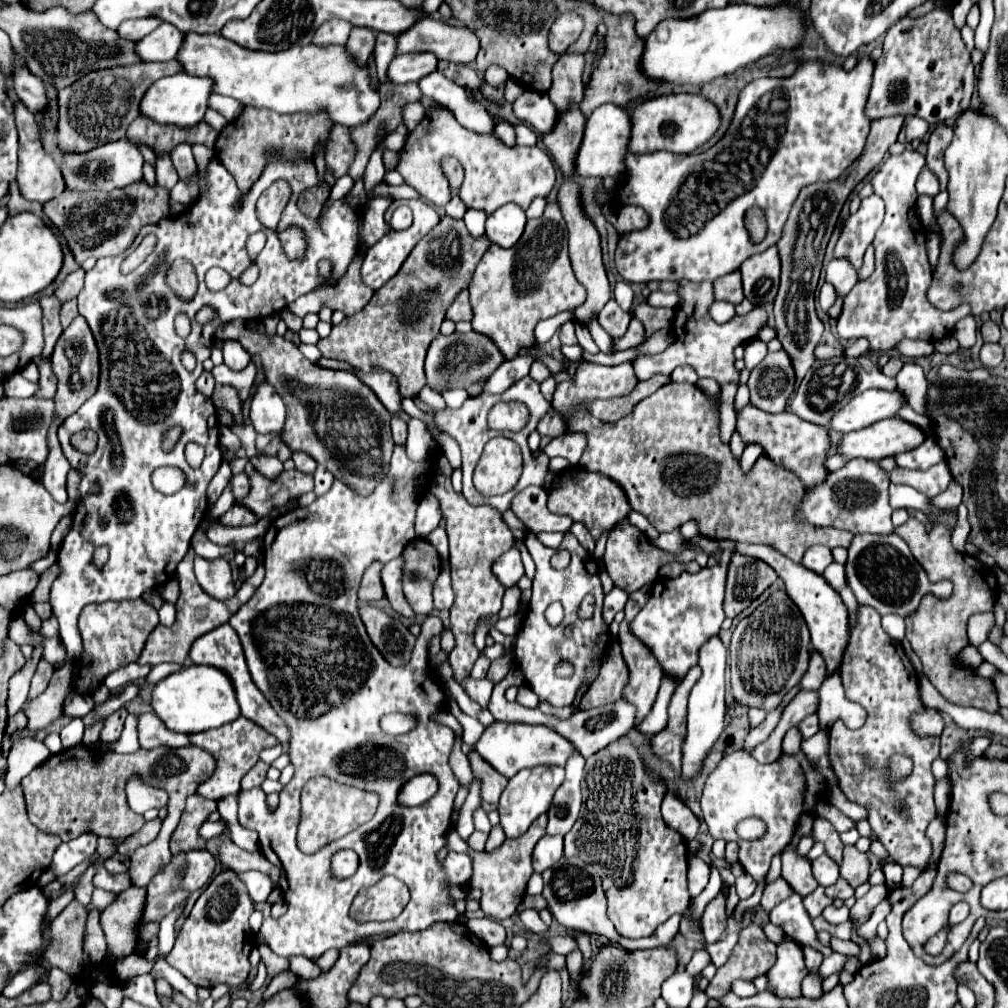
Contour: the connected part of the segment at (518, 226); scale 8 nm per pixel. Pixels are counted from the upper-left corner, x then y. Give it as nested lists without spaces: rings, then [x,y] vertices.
[[[505,203],[487,217],[487,237],[501,247],[513,247],[525,227],[525,211],[515,203]]]

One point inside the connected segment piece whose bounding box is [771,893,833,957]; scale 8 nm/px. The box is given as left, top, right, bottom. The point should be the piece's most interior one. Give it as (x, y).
(790, 915)

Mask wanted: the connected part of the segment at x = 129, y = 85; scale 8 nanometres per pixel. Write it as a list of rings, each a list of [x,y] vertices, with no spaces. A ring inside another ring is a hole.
[[[177,59],[163,63],[139,63],[129,67],[113,67],[93,71],[73,85],[59,91],[59,127],[57,145],[63,155],[89,153],[95,147],[123,139],[131,121],[139,115],[139,103],[147,89],[161,77],[183,73],[183,65]]]

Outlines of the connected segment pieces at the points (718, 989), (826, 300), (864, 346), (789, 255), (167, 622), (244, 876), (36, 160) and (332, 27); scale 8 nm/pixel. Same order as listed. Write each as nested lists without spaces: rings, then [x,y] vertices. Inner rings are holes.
[[[749,925],[739,933],[739,941],[733,947],[727,963],[717,969],[711,979],[705,995],[709,999],[721,999],[731,991],[733,981],[753,981],[759,975],[765,975],[777,961],[775,943],[771,943],[763,929],[757,925]]]
[[[823,283],[821,291],[819,291],[819,305],[827,313],[833,303],[835,303],[835,287],[831,283]]]
[[[866,338],[858,339],[851,347],[845,350],[846,357],[858,357],[870,350],[869,341]]]
[[[883,117],[879,121],[873,121],[865,149],[859,155],[859,159],[839,179],[829,181],[829,183],[813,183],[813,185],[803,187],[795,205],[791,207],[789,219],[783,227],[781,243],[777,243],[783,265],[781,265],[781,287],[779,287],[779,293],[775,297],[773,313],[775,313],[777,339],[783,343],[783,349],[789,353],[789,359],[791,359],[793,369],[795,369],[795,385],[799,385],[799,381],[805,377],[807,369],[813,365],[813,361],[815,361],[813,351],[815,351],[815,347],[823,335],[823,323],[819,321],[819,317],[815,313],[813,293],[815,293],[815,287],[819,281],[819,271],[821,271],[825,247],[827,247],[829,237],[833,233],[833,227],[837,223],[839,211],[841,211],[845,199],[849,197],[849,193],[855,189],[855,185],[873,167],[877,167],[881,163],[889,145],[893,145],[897,141],[897,135],[901,131],[903,121],[905,121],[905,117]]]
[[[165,605],[159,609],[160,624],[171,627],[171,623],[175,621],[175,607],[173,605]]]
[[[243,871],[243,873],[237,873],[237,877],[245,883],[251,899],[257,901],[257,903],[267,901],[269,893],[275,889],[271,877],[261,873],[261,871]]]
[[[15,97],[15,123],[17,123],[17,131],[19,131],[19,171],[17,171],[17,183],[19,183],[21,197],[25,197],[27,201],[37,201],[37,203],[45,205],[47,201],[55,199],[57,195],[61,195],[65,191],[63,173],[61,173],[59,165],[55,163],[55,159],[49,153],[45,153],[43,147],[41,147],[39,127],[37,127],[35,115],[27,107],[23,107],[17,97]]]
[[[337,19],[337,21],[327,21],[323,23],[315,35],[313,35],[313,43],[319,43],[319,45],[345,45],[349,37],[349,31],[353,29],[351,23],[343,21],[343,19]]]

